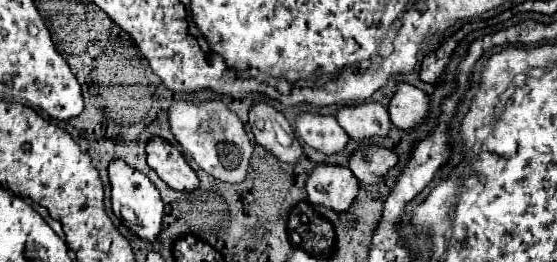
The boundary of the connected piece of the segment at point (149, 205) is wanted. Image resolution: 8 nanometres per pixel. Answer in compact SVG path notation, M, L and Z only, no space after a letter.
M112 160L108 164L108 174L110 174L110 184L112 184L112 210L118 216L122 206L128 206L134 210L138 224L130 226L132 232L136 232L140 238L152 242L156 240L156 236L160 234L162 228L162 212L164 212L164 204L160 198L160 192L156 190L156 186L150 182L150 178L140 172L138 168L126 164L124 160Z

